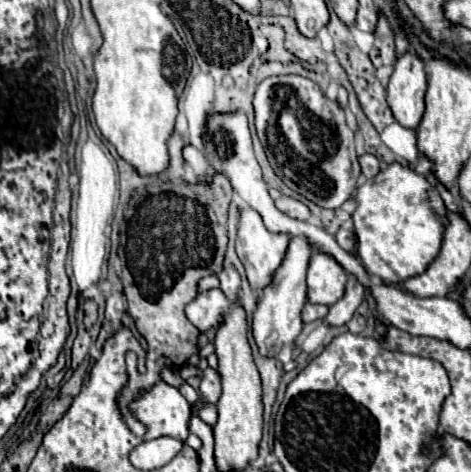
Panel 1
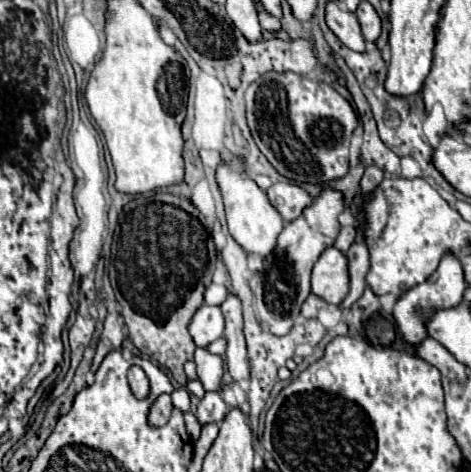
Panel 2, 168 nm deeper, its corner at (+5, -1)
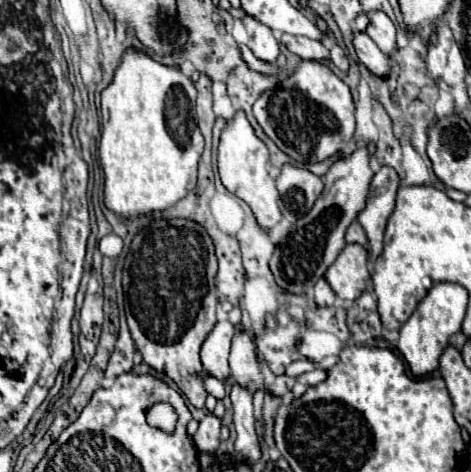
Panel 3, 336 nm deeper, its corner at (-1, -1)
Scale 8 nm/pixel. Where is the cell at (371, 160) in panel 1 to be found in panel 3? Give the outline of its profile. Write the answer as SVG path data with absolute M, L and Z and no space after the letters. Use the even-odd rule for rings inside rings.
M381 167L369 187L367 207L357 215L359 225L369 239L369 261L373 263L383 251L383 231L389 215L395 209L395 193L399 187L399 175L391 167Z

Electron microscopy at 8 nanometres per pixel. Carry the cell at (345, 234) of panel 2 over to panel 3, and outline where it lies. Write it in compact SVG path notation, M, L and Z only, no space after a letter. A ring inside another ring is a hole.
M353 221L353 223L349 225L347 235L345 235L345 241L347 241L347 243L359 243L359 245L365 245L365 243L367 243L367 237L365 237L365 233L363 233L363 227L361 227L357 221Z

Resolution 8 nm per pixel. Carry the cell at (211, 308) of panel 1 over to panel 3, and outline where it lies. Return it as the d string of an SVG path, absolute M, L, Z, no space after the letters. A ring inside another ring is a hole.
M217 321L217 325L211 329L205 343L201 345L201 363L219 381L225 381L229 375L227 359L233 335L235 329L229 321Z

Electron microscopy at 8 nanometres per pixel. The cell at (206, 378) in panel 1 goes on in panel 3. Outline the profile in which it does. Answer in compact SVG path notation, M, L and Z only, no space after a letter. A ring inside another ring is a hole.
M209 413L199 421L199 429L193 435L195 445L199 447L199 451L209 451L209 453L217 451L217 447L219 447L219 429L221 429L221 417L217 417L215 413Z

